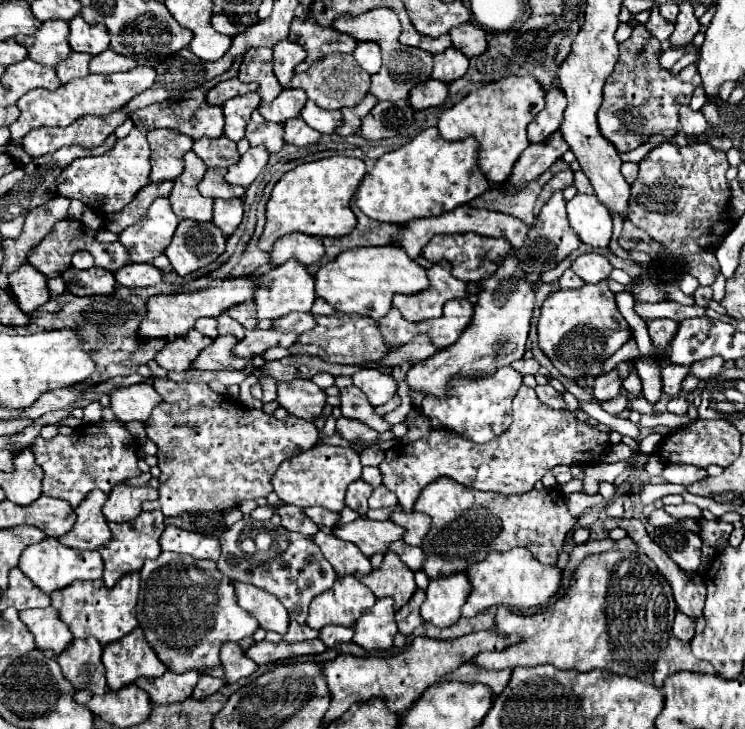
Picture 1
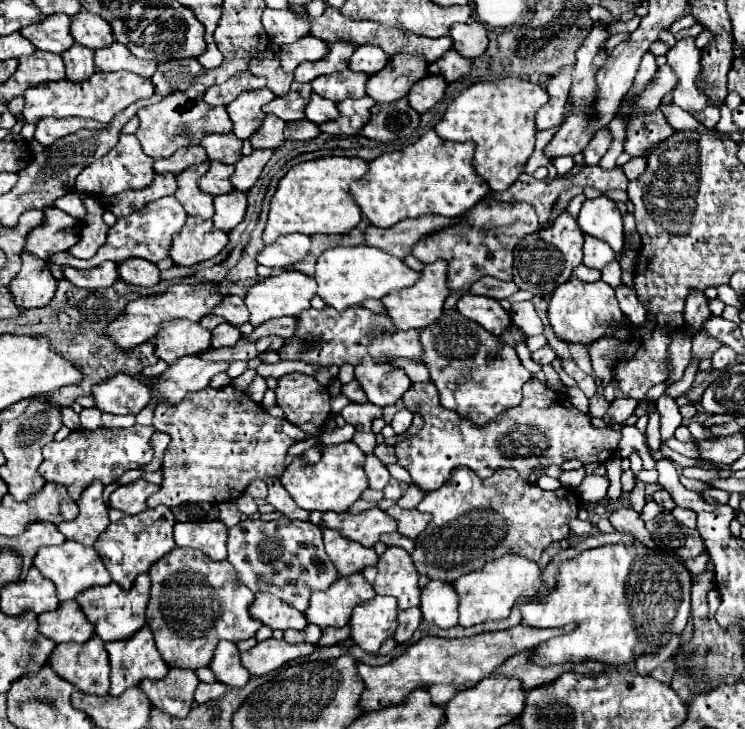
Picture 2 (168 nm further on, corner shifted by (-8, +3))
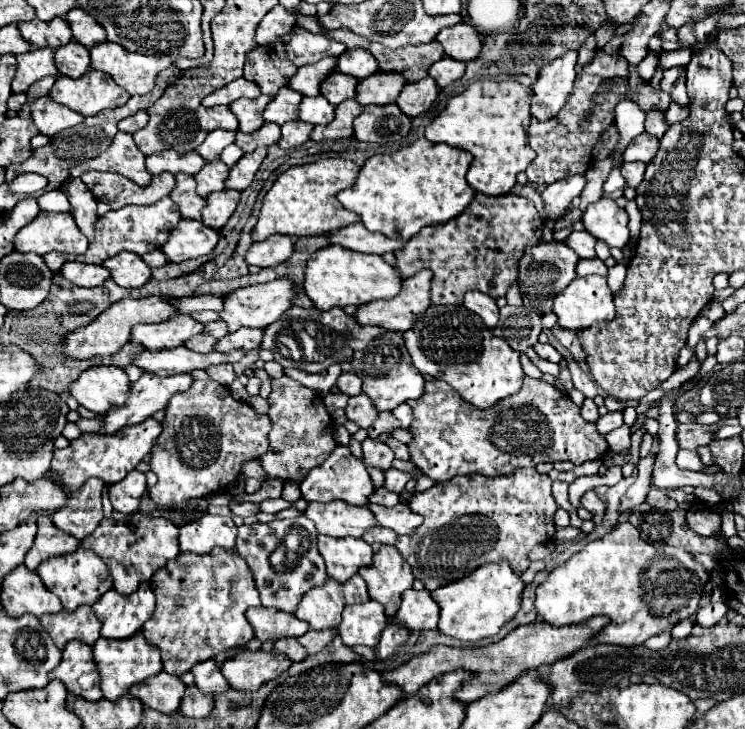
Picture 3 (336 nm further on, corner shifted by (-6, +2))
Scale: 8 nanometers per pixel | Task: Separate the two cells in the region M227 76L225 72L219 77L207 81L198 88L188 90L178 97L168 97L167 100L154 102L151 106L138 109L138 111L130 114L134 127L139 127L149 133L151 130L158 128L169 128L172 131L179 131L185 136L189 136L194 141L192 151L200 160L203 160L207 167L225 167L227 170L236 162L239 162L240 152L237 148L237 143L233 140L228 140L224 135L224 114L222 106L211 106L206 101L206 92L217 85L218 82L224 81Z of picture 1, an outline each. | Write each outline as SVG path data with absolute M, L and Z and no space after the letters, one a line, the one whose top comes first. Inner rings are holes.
M225 72L198 88L182 93L178 97L168 97L167 100L154 102L151 106L138 109L138 111L129 115L132 123L134 123L134 127L139 127L146 131L146 133L158 128L169 128L172 131L179 131L181 134L189 136L193 141L203 137L219 138L223 136L225 122L222 106L209 105L206 101L206 92L214 87L214 85L217 85L218 82L224 81L227 76L231 76L231 74Z
M225 135L219 138L198 138L194 141L192 151L207 167L225 167L227 170L240 159L237 143L228 140Z

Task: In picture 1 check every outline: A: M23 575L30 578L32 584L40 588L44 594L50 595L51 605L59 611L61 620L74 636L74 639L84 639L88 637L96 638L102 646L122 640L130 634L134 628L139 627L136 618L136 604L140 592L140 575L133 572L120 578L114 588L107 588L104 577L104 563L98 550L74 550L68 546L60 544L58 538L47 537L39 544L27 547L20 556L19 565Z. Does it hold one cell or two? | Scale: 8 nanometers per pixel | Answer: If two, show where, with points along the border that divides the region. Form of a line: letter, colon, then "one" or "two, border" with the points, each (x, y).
A: two, border (102, 579), (78, 580), (54, 591), (50, 595)

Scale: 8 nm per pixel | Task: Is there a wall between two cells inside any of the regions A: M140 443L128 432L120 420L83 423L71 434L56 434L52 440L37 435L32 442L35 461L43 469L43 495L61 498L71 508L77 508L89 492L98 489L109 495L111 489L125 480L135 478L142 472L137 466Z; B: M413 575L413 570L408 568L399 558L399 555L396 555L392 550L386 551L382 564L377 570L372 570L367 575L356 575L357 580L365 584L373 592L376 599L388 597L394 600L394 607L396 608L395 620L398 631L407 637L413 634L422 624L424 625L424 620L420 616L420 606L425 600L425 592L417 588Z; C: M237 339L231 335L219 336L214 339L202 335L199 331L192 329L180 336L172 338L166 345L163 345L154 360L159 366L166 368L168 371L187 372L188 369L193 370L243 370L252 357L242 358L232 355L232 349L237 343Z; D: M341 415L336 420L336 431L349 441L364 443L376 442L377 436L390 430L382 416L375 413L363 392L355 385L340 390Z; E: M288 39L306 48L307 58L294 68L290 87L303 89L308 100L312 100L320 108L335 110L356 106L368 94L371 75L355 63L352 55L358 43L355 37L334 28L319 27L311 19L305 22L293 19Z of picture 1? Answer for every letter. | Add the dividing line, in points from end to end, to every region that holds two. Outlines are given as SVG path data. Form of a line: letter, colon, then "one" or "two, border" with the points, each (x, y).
A: one
B: two, border (417, 588), (408, 600), (396, 611)
C: two, border (213, 339), (190, 363), (191, 368)
D: two, border (342, 416), (345, 415), (359, 419), (367, 423), (378, 434)
E: two, border (351, 54), (341, 52), (329, 54), (316, 61), (307, 69), (294, 73)

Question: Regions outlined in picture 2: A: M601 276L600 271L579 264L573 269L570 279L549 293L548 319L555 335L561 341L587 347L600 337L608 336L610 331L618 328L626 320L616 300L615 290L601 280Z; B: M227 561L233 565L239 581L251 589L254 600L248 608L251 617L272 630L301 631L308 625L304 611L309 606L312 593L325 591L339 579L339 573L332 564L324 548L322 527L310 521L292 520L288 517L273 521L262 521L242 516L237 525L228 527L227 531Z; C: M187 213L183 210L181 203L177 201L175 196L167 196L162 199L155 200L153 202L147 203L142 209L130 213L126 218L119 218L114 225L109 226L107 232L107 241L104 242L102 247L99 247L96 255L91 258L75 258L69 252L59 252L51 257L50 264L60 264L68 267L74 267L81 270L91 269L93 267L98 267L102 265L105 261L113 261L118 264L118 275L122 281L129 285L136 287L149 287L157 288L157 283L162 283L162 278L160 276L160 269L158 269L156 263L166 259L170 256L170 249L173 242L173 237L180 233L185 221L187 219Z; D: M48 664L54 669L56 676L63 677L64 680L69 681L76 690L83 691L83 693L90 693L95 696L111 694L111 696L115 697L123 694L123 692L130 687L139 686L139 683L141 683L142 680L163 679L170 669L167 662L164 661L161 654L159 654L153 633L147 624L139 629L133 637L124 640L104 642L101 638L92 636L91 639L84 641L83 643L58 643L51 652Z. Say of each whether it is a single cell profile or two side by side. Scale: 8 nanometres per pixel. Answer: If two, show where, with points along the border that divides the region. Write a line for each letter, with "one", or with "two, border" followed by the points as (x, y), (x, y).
A: two, border (571, 278), (578, 278), (584, 281), (600, 280)
B: two, border (253, 593), (256, 591), (268, 591), (303, 612)
C: two, border (118, 264), (131, 256), (143, 258), (155, 264)
D: two, border (105, 642), (103, 645), (108, 655), (110, 667), (109, 693)

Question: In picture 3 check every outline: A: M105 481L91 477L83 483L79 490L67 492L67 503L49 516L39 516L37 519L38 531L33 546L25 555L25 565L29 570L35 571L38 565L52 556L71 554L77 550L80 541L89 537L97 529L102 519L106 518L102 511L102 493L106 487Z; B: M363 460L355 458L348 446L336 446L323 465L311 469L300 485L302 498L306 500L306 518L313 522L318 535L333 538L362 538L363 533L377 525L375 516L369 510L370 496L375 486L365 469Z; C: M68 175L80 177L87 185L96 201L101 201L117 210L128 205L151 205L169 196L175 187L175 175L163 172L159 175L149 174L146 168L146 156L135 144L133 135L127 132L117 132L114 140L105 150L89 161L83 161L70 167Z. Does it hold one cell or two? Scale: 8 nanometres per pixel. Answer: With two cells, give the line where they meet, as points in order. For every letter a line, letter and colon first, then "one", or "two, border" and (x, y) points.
A: two, border (52, 517), (52, 522), (59, 529), (72, 534), (79, 541)
B: two, border (308, 502), (326, 502), (340, 499), (352, 505), (367, 505)
C: two, border (152, 175), (151, 181), (145, 186), (139, 185), (116, 172), (88, 169), (80, 176)

